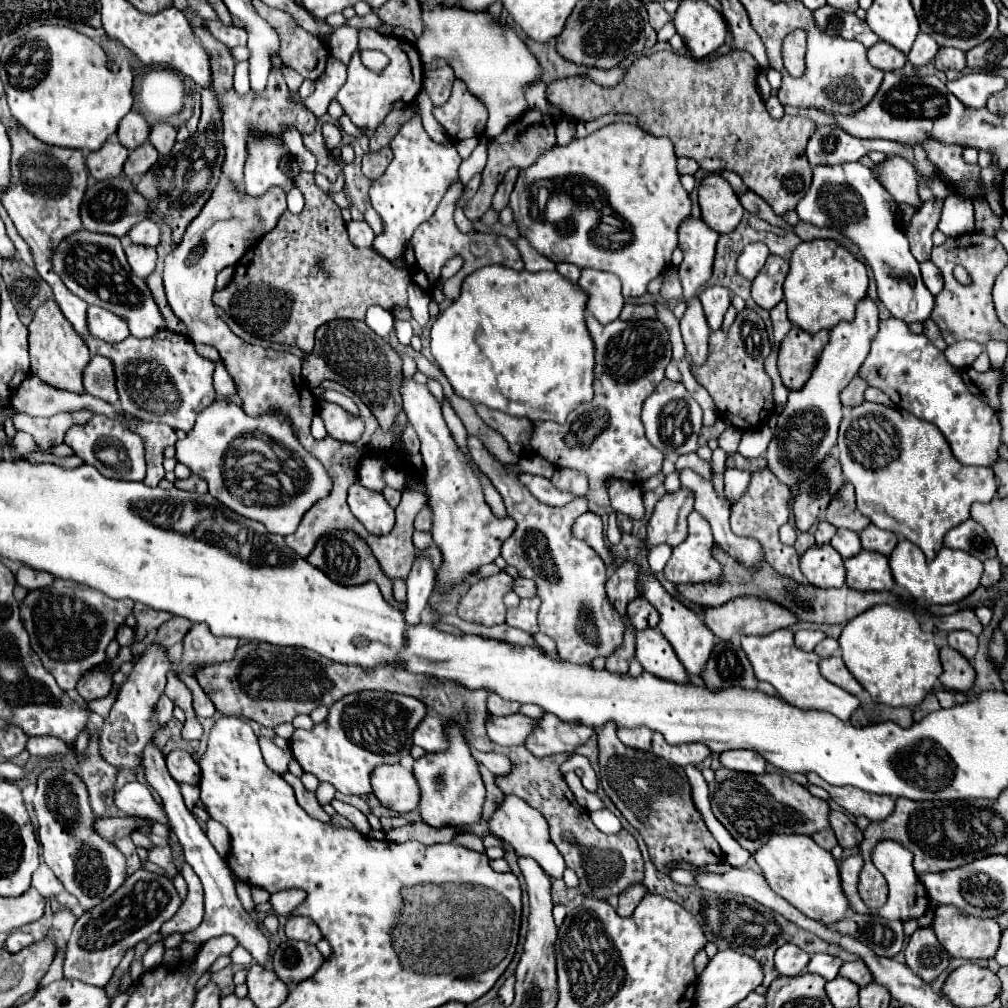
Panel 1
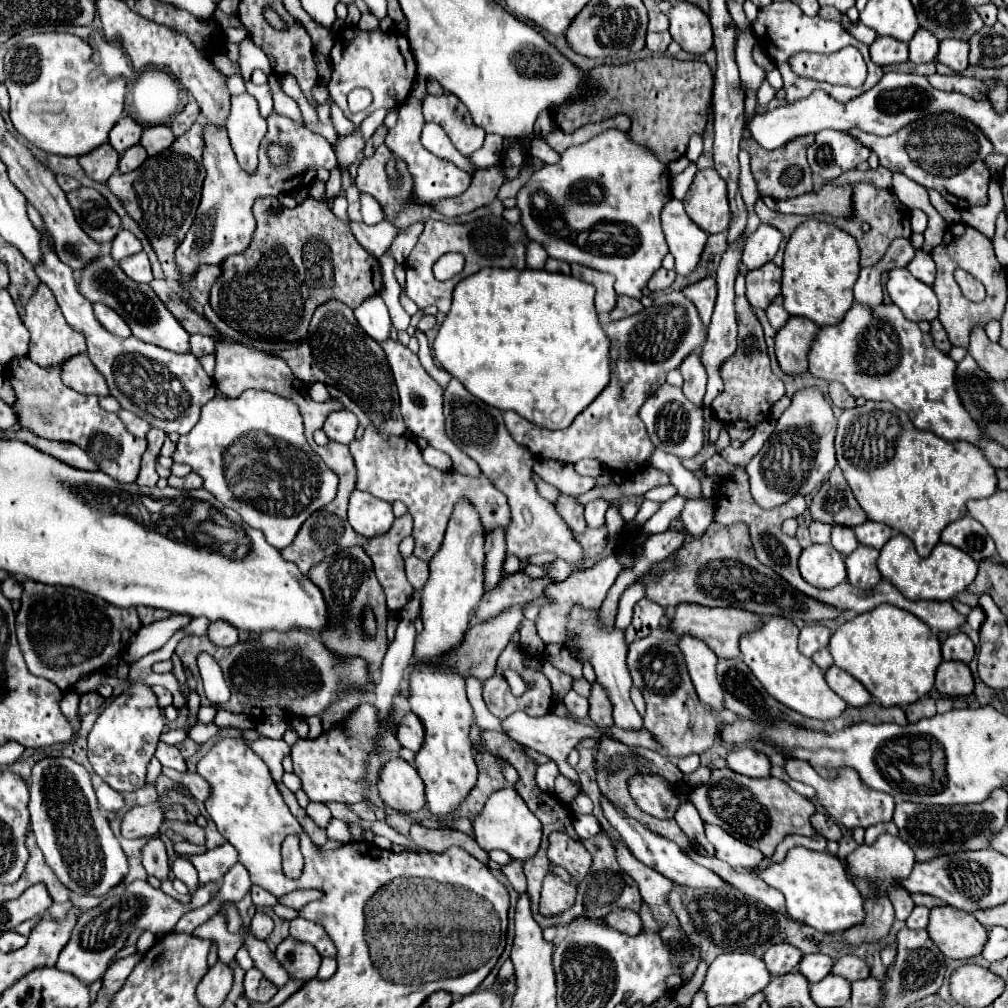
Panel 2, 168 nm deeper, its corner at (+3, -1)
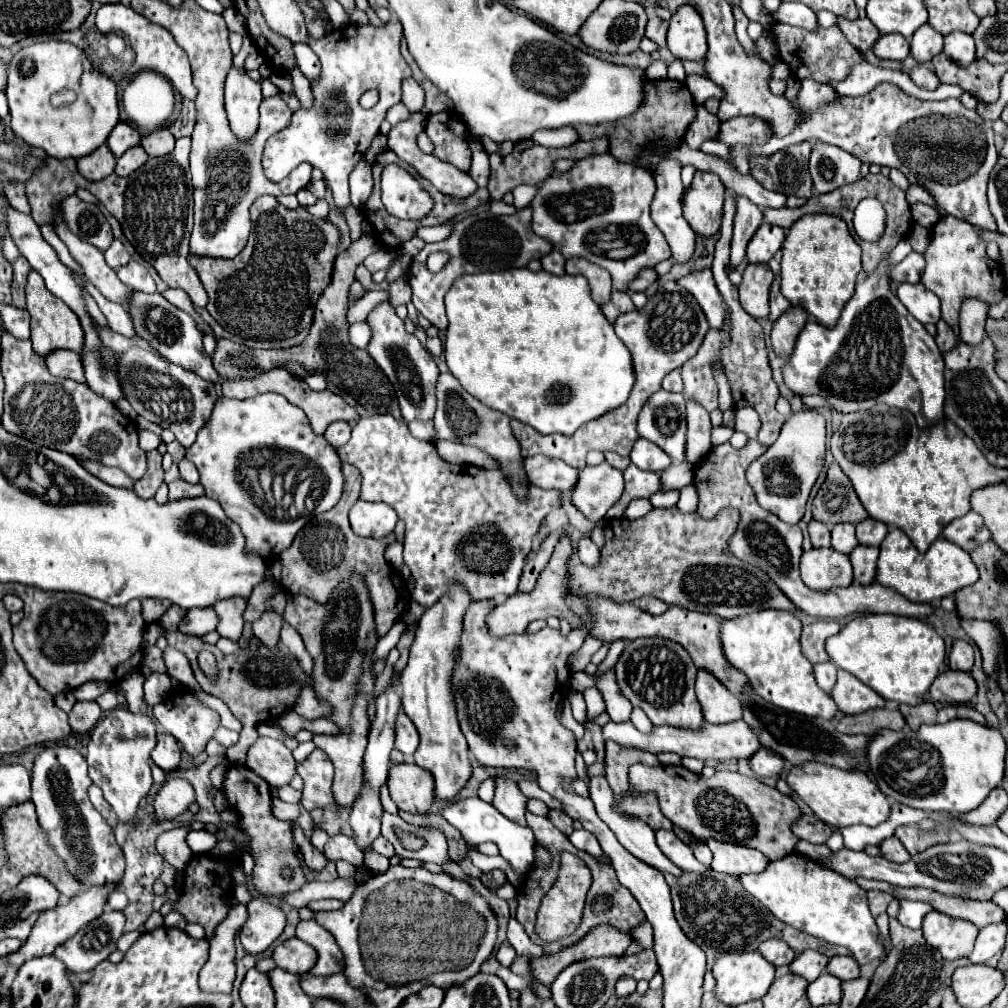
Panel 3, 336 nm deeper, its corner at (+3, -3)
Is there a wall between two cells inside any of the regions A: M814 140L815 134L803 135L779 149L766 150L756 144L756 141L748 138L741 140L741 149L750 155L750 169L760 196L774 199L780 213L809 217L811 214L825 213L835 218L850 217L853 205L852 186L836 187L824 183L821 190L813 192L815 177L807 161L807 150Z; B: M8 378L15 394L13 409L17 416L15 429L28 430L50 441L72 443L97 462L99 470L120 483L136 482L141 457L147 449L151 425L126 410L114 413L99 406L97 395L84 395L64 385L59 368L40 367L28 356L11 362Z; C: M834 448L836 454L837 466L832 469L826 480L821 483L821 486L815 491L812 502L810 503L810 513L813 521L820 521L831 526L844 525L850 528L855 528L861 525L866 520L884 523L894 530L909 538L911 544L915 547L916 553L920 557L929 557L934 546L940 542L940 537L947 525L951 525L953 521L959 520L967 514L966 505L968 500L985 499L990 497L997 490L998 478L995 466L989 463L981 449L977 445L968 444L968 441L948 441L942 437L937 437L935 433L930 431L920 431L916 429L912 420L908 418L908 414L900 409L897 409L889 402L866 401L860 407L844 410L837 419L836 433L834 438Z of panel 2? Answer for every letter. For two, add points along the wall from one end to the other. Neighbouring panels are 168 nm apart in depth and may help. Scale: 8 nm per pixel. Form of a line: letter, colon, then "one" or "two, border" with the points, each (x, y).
A: two, border (812, 192), (793, 196), (775, 200)
B: two, border (117, 414), (123, 425), (135, 436), (146, 438)
C: two, border (836, 466), (841, 470), (855, 500), (868, 519)

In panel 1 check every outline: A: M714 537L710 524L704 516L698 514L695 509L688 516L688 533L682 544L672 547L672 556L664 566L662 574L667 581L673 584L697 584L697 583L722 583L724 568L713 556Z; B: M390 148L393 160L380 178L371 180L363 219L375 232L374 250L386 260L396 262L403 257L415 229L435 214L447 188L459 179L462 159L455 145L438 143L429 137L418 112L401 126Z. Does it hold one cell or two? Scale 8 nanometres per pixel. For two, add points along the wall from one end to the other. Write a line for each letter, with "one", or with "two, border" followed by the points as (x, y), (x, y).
A: one
B: two, border (369, 197), (372, 207), (382, 221), (382, 230), (376, 236)

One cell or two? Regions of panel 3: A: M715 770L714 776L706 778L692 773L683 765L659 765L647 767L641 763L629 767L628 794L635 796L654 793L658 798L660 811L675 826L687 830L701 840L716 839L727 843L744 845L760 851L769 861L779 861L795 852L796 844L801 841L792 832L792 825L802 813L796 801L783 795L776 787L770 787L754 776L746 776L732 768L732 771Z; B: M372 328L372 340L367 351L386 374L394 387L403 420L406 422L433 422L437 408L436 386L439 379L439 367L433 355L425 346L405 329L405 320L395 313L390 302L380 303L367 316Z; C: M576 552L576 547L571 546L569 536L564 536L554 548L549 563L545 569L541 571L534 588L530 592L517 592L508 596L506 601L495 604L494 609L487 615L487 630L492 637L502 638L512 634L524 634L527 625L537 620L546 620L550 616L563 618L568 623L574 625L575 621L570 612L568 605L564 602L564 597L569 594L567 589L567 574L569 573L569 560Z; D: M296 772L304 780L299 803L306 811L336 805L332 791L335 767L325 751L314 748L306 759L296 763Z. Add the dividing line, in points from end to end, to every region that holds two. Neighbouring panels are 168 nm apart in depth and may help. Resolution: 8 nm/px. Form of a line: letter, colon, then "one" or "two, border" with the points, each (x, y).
A: one
B: one
C: one
D: one

